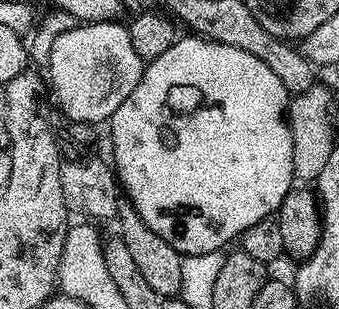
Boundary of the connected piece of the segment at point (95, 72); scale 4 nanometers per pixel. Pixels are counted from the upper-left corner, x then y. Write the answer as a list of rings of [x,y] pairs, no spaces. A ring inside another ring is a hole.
[[[115,20],[83,22],[53,42],[45,67],[49,88],[59,99],[68,121],[89,122],[99,126],[110,121],[111,116],[133,94],[133,86],[141,82],[145,61],[133,50],[127,24]]]

